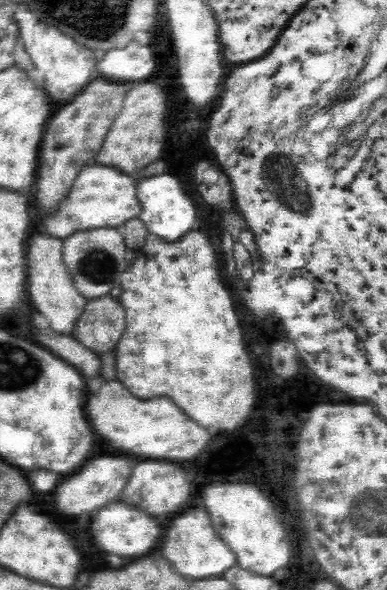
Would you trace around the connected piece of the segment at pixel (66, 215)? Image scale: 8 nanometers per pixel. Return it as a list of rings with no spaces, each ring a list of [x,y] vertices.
[[[91,163],[93,167],[83,167],[78,173],[74,184],[71,186],[65,199],[61,201],[58,209],[53,214],[45,213],[43,223],[45,227],[41,229],[43,233],[57,239],[65,239],[77,231],[91,231],[99,227],[121,227],[129,219],[138,217],[142,210],[142,204],[139,203],[138,197],[135,197],[135,183],[129,175],[119,171],[115,167],[101,167],[102,164]]]

